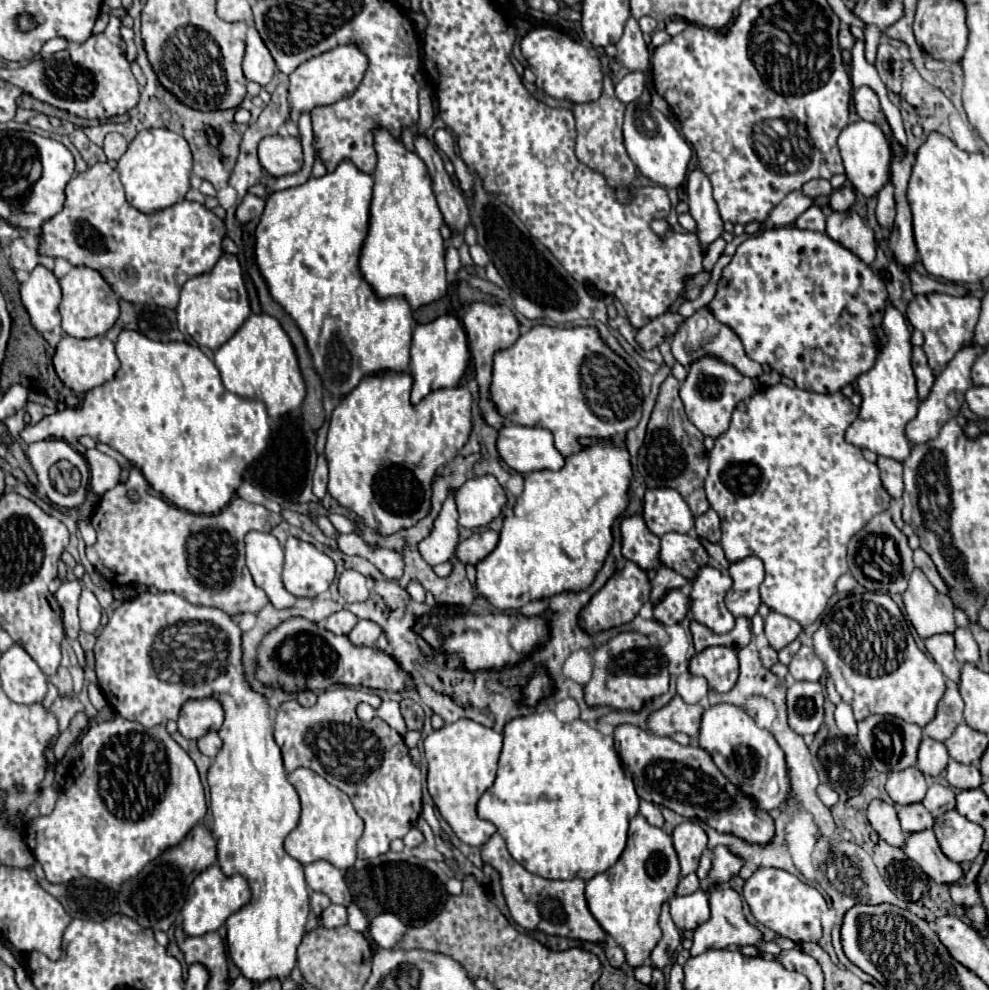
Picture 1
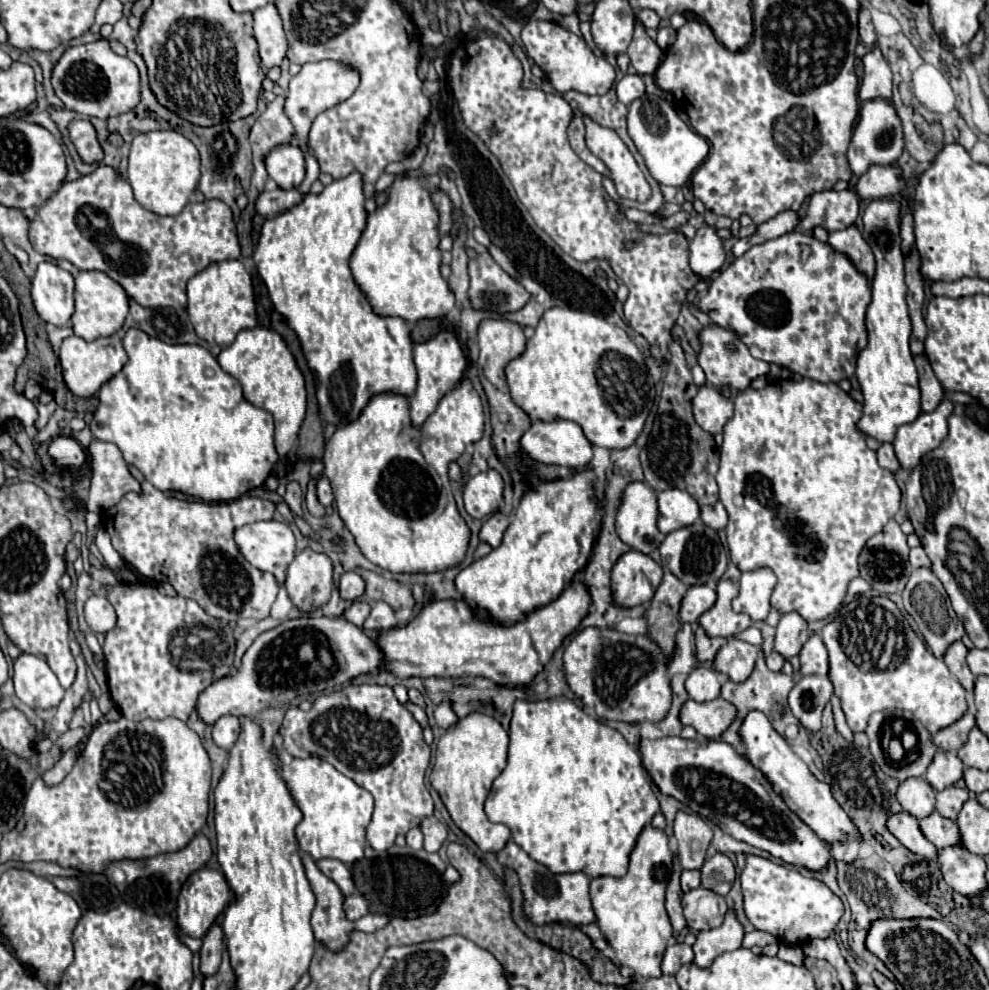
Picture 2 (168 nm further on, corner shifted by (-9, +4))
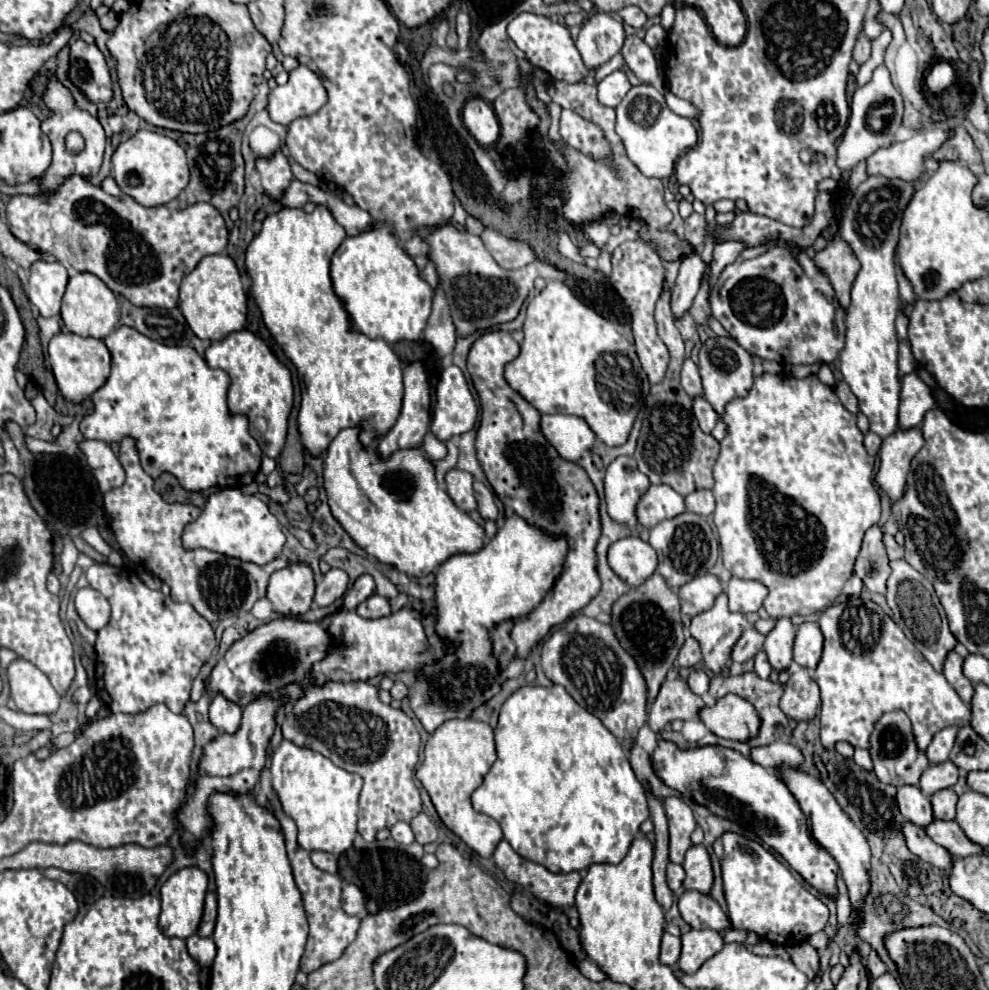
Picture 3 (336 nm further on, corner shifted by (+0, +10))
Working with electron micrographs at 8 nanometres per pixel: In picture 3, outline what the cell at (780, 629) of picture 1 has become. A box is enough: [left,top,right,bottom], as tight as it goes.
[764,617,796,671]

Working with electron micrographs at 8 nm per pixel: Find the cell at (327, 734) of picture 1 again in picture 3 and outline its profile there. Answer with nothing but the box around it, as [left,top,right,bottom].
[282,681,422,841]

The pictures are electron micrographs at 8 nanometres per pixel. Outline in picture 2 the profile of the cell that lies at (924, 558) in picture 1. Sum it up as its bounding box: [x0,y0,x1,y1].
[909,547,929,567]

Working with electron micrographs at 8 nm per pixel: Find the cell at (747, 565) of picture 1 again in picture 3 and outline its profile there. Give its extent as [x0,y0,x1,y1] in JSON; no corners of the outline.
[726,577,768,613]

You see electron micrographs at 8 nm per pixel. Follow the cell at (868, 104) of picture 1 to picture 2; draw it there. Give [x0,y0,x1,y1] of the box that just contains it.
[859,47,891,99]

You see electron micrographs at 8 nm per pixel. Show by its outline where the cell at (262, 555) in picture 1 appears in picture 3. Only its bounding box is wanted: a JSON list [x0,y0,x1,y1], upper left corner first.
[182,487,286,565]

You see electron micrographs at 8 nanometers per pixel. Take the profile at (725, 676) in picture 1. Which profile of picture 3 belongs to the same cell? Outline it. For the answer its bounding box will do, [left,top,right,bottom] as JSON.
[730,627,764,663]

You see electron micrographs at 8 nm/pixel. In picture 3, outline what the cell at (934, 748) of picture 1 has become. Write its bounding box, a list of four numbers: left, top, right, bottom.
[920,761,958,795]

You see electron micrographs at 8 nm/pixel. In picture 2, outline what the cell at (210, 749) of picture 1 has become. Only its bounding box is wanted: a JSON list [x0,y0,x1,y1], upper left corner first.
[213,715,241,751]

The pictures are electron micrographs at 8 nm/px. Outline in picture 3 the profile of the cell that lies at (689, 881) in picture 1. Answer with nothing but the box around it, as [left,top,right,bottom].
[668,863,686,895]

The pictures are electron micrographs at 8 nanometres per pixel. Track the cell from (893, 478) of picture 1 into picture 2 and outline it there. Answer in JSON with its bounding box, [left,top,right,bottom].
[877,443,899,473]

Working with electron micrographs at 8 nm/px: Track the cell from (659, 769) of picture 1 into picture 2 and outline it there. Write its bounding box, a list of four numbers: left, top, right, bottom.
[641,737,831,871]

